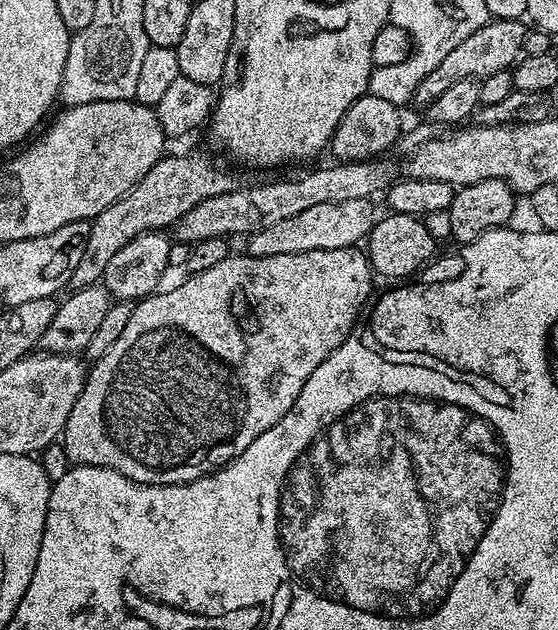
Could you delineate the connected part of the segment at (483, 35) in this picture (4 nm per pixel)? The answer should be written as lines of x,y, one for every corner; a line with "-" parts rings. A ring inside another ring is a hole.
489,19
488,23
483,24
478,30
474,30
474,34
470,34
470,38
466,38
466,42
454,46
454,50
450,50
450,54
446,54
446,58
442,58
442,63
435,70
430,70
430,74
426,74
426,78
422,78
422,82
418,82
411,103
429,106
444,90
454,86
456,82
462,82
463,79
483,78
496,71
511,69
521,55
524,46
526,28
525,25
522,25
520,20

